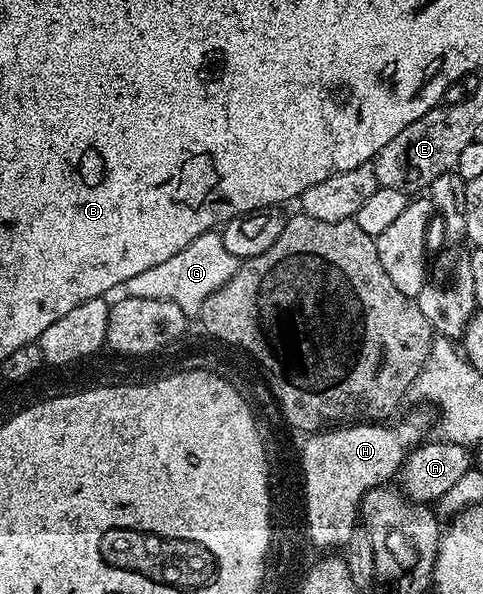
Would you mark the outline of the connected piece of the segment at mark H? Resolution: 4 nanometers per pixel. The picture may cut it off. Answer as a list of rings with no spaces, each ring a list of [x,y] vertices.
[[[412,414],[408,420],[397,426],[396,430],[392,426],[384,426],[388,424],[344,424],[339,428],[328,428],[323,432],[316,432],[311,435],[312,438],[308,443],[303,443],[302,446],[302,514],[306,519],[306,538],[313,542],[318,549],[324,550],[320,552],[332,552],[337,548],[343,548],[347,546],[350,536],[358,529],[358,519],[360,516],[360,501],[364,498],[364,494],[368,490],[372,490],[375,486],[383,486],[389,481],[388,478],[393,477],[394,472],[399,471],[402,465],[402,450],[400,454],[400,442],[412,442],[408,444],[416,444],[425,437],[424,428],[428,422],[428,418],[424,414]]]

